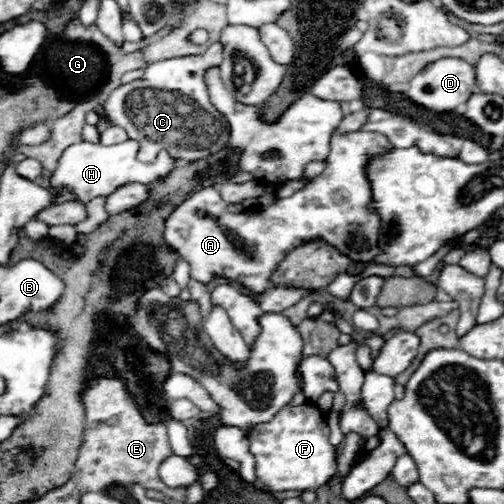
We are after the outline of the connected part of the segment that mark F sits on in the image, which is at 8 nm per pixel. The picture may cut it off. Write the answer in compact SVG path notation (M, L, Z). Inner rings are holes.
M305 402L297 408L281 408L281 412L277 412L271 422L253 428L249 432L249 440L251 454L255 454L257 462L255 474L273 492L317 490L337 470L335 448L329 442L329 428L325 416L311 402Z

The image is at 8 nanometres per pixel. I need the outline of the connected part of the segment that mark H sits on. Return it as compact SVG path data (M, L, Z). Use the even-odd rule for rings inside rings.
M127 140L121 144L113 146L103 146L103 144L93 144L93 142L79 142L69 146L53 176L51 176L51 186L53 188L67 188L73 190L79 198L79 202L89 202L97 196L109 196L115 192L119 186L125 186L129 182L141 182L141 184L153 184L155 180L163 180L171 174L175 168L175 160L167 150L161 150L155 164L143 164L137 160L139 152L139 142L137 140Z

